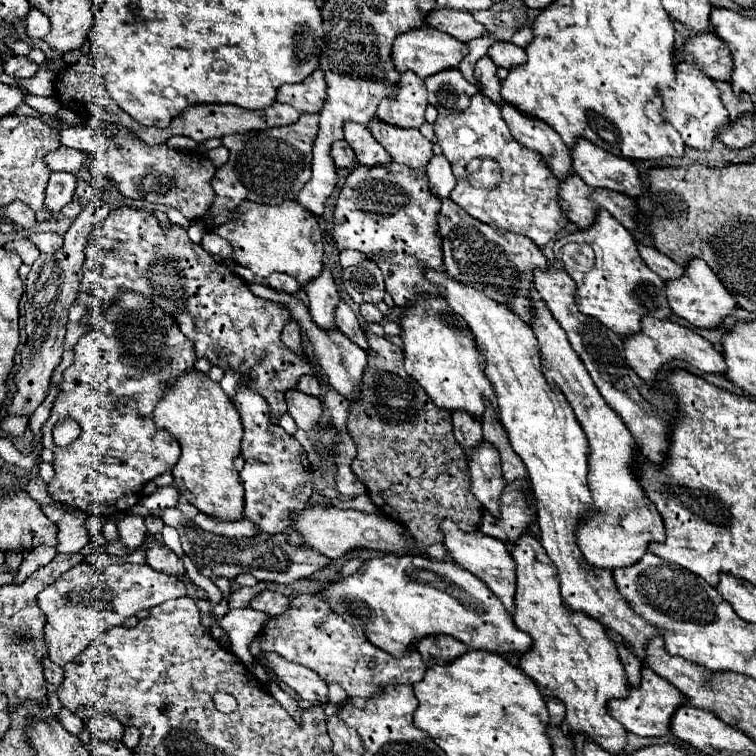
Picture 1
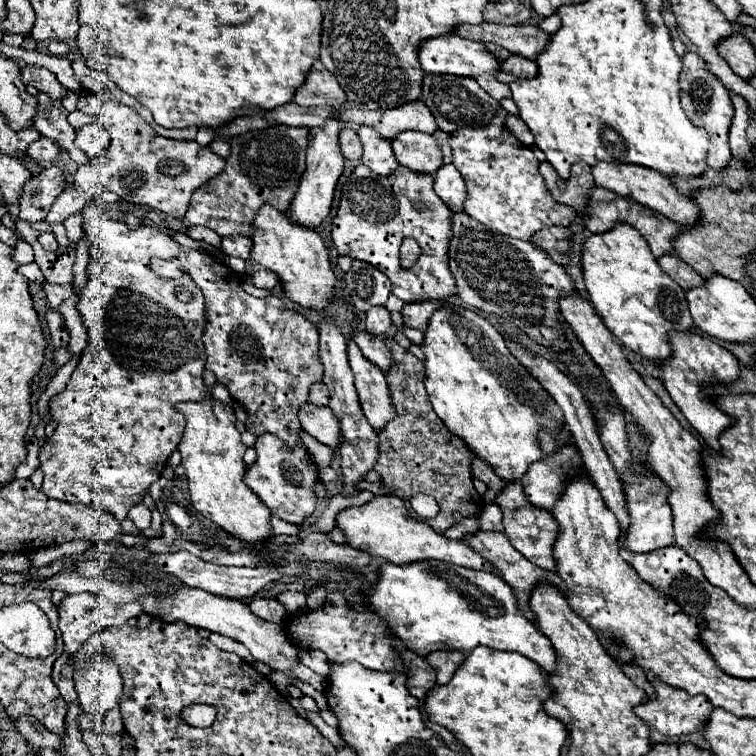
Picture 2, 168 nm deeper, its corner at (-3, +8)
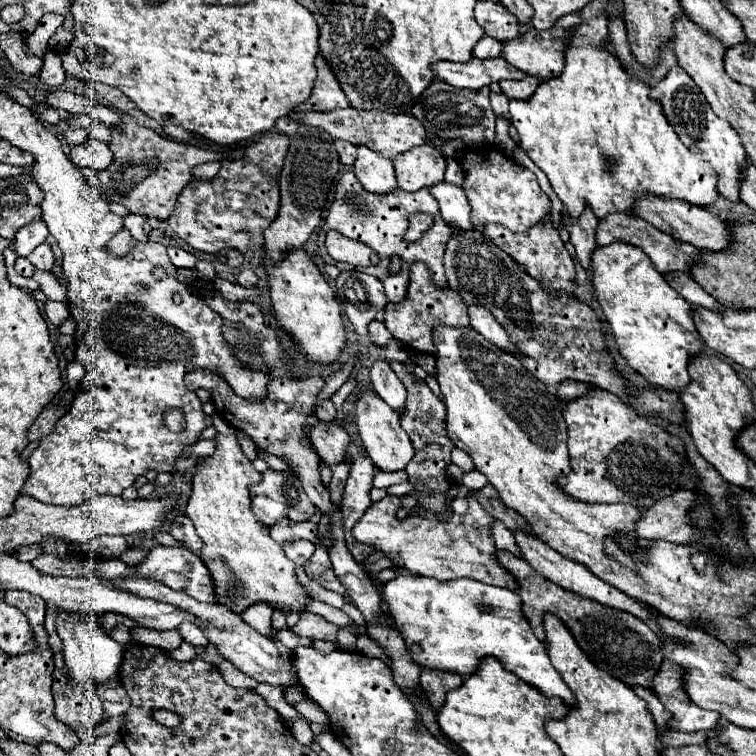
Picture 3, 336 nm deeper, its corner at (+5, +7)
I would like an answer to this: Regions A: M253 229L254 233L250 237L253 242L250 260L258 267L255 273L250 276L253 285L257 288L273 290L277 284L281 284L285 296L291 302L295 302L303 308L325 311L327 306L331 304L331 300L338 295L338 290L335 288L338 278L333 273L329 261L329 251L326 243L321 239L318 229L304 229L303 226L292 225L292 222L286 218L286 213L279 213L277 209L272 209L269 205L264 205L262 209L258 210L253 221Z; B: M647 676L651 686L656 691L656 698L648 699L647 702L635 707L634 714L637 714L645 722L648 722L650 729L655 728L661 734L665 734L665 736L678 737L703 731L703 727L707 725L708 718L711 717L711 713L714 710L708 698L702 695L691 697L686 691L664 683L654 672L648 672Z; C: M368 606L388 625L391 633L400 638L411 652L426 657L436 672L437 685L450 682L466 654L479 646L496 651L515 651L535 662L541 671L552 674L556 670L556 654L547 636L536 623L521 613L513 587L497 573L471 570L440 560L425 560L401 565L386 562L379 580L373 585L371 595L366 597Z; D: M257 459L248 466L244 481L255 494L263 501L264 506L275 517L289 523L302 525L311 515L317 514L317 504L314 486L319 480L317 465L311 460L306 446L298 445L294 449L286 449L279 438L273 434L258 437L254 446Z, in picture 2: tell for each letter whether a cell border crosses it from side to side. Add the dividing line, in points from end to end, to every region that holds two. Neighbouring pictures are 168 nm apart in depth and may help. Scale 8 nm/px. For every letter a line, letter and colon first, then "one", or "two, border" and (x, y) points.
A: two, border (258, 268), (261, 267), (272, 271), (280, 283)
B: one
C: two, border (465, 654), (459, 650), (438, 650), (425, 656)
D: one

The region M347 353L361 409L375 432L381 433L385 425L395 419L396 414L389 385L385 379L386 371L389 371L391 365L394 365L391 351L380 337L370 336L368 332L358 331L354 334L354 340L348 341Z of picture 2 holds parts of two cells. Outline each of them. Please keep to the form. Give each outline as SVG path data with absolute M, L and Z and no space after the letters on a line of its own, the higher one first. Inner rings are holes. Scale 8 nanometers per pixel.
M358 331L354 334L354 342L359 346L363 357L375 364L383 373L389 371L391 365L394 365L391 351L380 337L370 336L368 332Z
M354 340L348 341L347 353L361 409L375 432L381 433L396 414L385 373L363 357Z

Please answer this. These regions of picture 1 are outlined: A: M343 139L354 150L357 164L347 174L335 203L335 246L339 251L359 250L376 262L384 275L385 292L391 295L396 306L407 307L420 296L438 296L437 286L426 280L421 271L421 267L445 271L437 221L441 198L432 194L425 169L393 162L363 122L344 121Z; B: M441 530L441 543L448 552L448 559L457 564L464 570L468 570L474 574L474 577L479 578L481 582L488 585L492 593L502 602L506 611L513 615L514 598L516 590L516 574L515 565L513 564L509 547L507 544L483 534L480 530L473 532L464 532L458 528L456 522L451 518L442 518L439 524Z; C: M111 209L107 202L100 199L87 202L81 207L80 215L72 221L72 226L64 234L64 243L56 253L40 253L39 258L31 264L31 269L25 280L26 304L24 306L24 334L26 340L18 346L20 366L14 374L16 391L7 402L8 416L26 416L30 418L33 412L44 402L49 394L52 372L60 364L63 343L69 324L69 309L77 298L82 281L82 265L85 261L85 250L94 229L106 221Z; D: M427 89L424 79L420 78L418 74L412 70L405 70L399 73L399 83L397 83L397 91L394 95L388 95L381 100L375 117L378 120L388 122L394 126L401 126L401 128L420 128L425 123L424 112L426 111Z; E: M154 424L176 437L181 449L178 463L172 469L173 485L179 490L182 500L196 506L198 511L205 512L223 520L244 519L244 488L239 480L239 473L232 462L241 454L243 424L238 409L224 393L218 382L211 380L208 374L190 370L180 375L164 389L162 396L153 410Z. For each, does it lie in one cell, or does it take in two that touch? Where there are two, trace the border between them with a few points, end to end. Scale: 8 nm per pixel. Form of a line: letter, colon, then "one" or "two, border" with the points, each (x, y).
A: two, border (392, 161), (385, 165), (368, 166), (357, 164)
B: one
C: one
D: one
E: one

